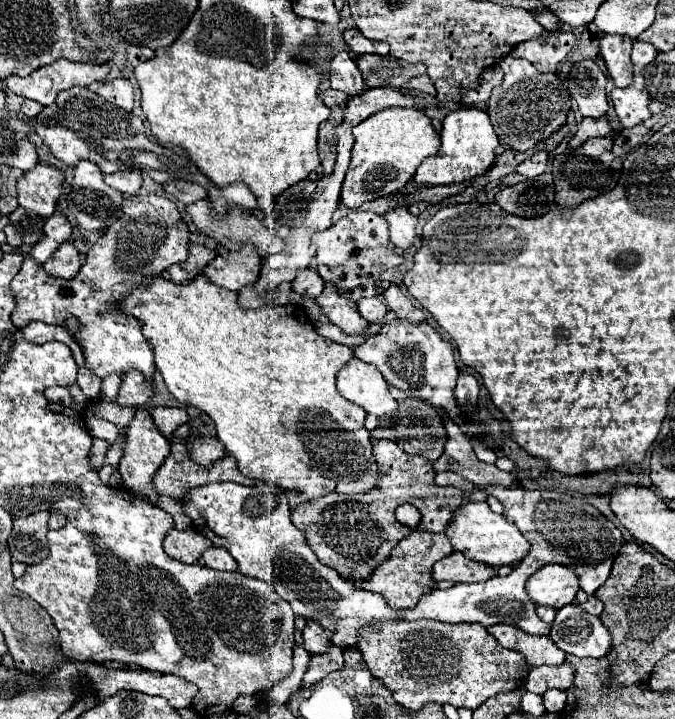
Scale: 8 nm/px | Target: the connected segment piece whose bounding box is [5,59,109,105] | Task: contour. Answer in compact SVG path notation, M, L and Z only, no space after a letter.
M57 59L55 63L45 65L27 77L9 75L5 83L13 93L25 99L39 101L41 105L51 105L63 89L71 89L73 85L87 87L93 81L105 79L107 73L109 73L109 65Z

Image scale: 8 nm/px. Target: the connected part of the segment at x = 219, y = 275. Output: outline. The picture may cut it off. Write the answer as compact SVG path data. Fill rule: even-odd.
M241 245L241 249L237 249L237 257L215 261L215 267L205 267L203 275L225 289L239 291L259 279L261 265L263 259L257 255L257 249L253 245Z

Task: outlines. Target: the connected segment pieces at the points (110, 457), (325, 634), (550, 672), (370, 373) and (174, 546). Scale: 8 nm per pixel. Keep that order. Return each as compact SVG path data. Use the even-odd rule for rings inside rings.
M125 429L121 431L121 437L119 437L119 441L107 451L107 455L105 455L105 465L111 465L111 467L119 467L119 459L121 459L121 455L123 455L123 433L125 433Z
M309 621L305 631L303 631L303 639L305 639L305 649L309 653L325 653L327 647L329 647L331 631L325 631L317 623Z
M541 665L541 667L533 667L533 671L529 671L525 689L537 695L543 695L547 689L557 687L557 689L565 689L571 685L573 679L573 667L567 665L559 665L559 667L549 667L549 665Z
M357 357L339 371L337 389L345 399L363 407L369 415L381 417L397 411L397 401L391 397L381 371Z
M171 529L163 541L163 547L165 553L177 561L197 563L203 551L211 547L211 541L205 535L197 533L195 529L185 529L185 531Z

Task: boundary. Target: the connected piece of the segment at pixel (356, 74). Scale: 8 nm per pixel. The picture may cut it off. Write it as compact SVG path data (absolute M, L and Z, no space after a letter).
M335 51L331 59L331 87L349 97L363 93L363 77L347 51Z

